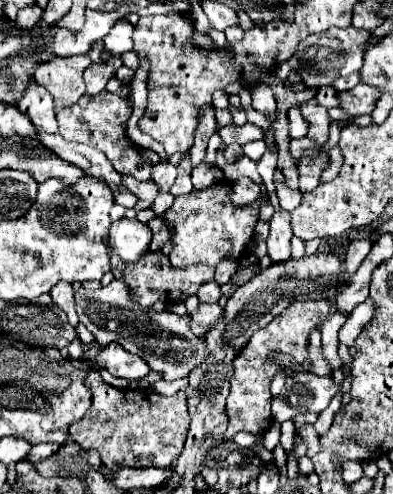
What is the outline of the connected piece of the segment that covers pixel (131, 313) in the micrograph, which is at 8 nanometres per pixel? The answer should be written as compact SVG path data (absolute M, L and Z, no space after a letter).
M112 280L108 286L102 286L98 290L84 290L80 288L76 292L76 312L80 316L80 322L96 336L96 342L104 348L112 342L120 342L122 346L138 354L148 362L148 366L162 374L162 380L172 382L178 378L184 378L192 372L192 368L200 366L200 362L208 356L204 350L204 340L192 336L188 328L190 316L178 316L170 312L156 312L154 308L146 308L140 312L138 318L138 306L132 302L130 288L122 280Z

